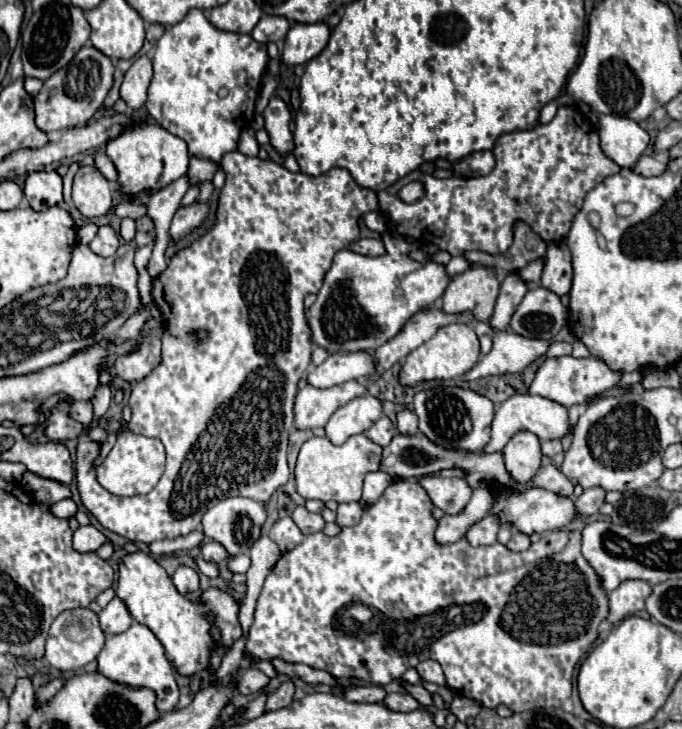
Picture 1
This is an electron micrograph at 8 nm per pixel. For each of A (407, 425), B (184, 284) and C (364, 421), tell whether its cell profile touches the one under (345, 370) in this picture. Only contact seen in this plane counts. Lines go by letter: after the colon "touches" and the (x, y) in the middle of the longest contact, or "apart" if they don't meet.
A: apart
B: touches (306, 373)
C: apart

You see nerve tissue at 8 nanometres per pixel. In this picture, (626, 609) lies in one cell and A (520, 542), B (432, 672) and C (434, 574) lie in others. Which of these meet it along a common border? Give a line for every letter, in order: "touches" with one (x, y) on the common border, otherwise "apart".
A: apart
B: apart
C: touches (608, 606)

